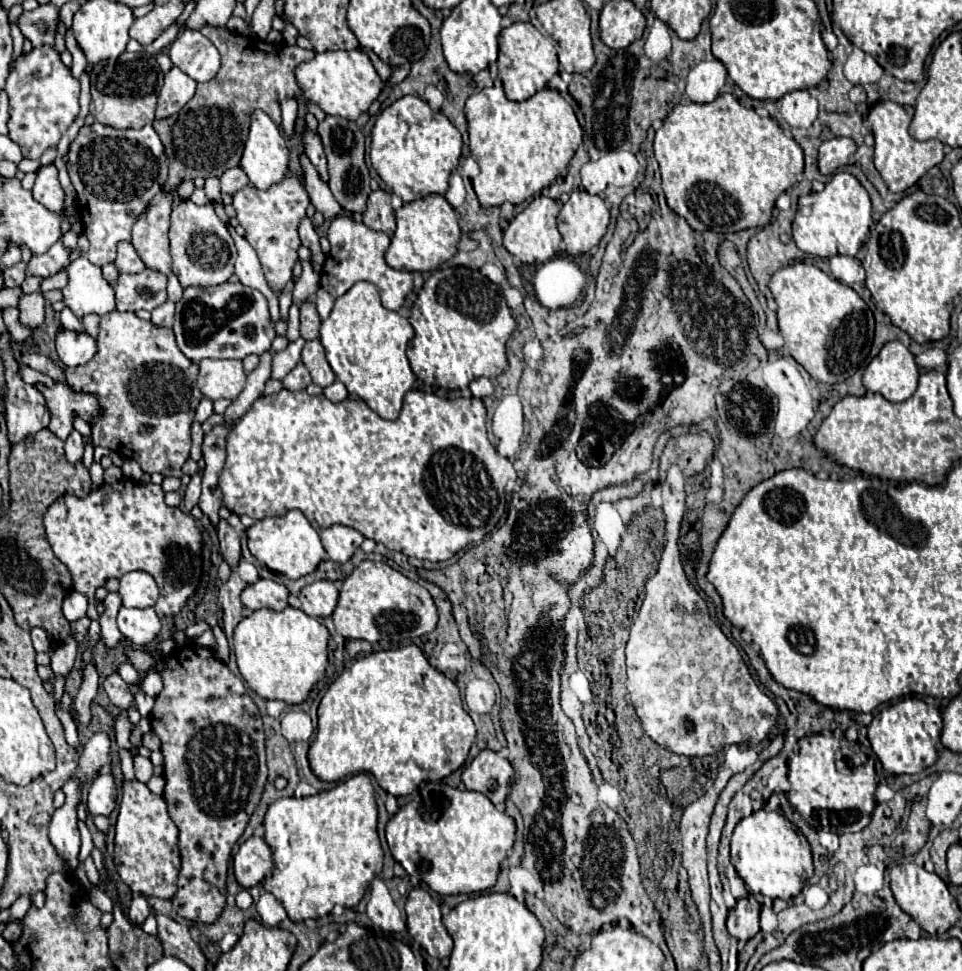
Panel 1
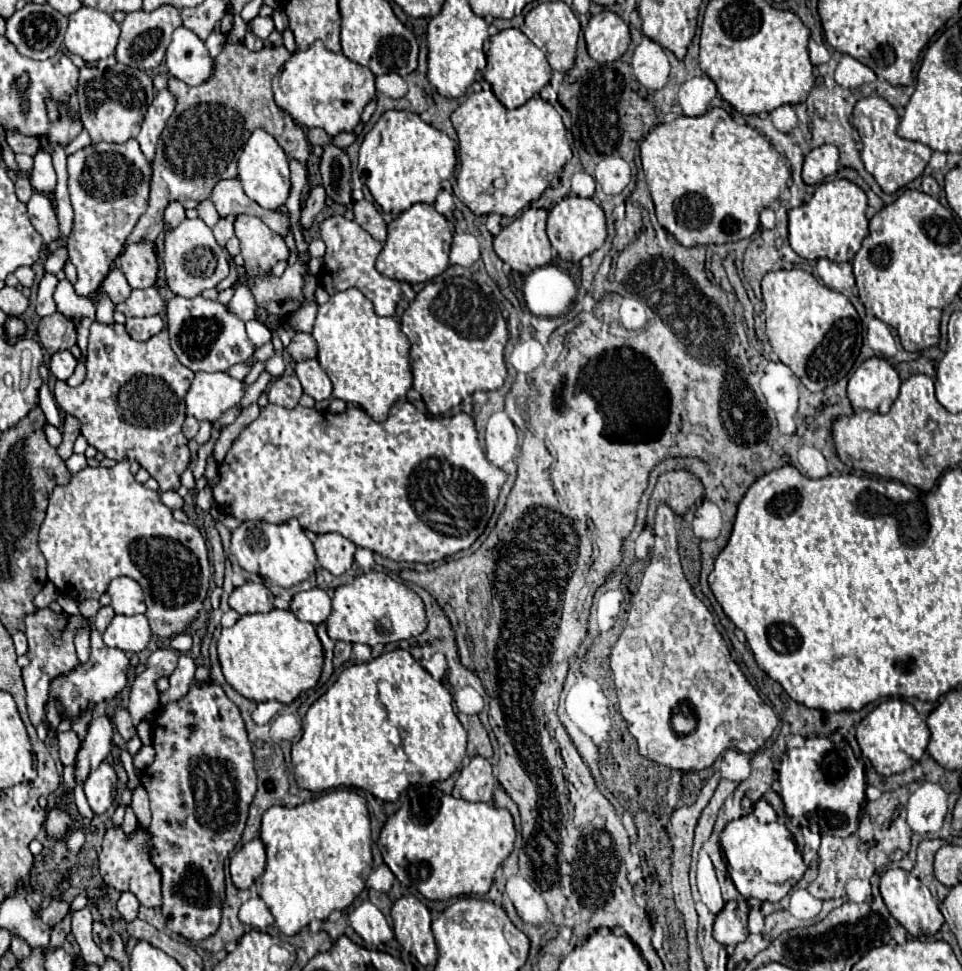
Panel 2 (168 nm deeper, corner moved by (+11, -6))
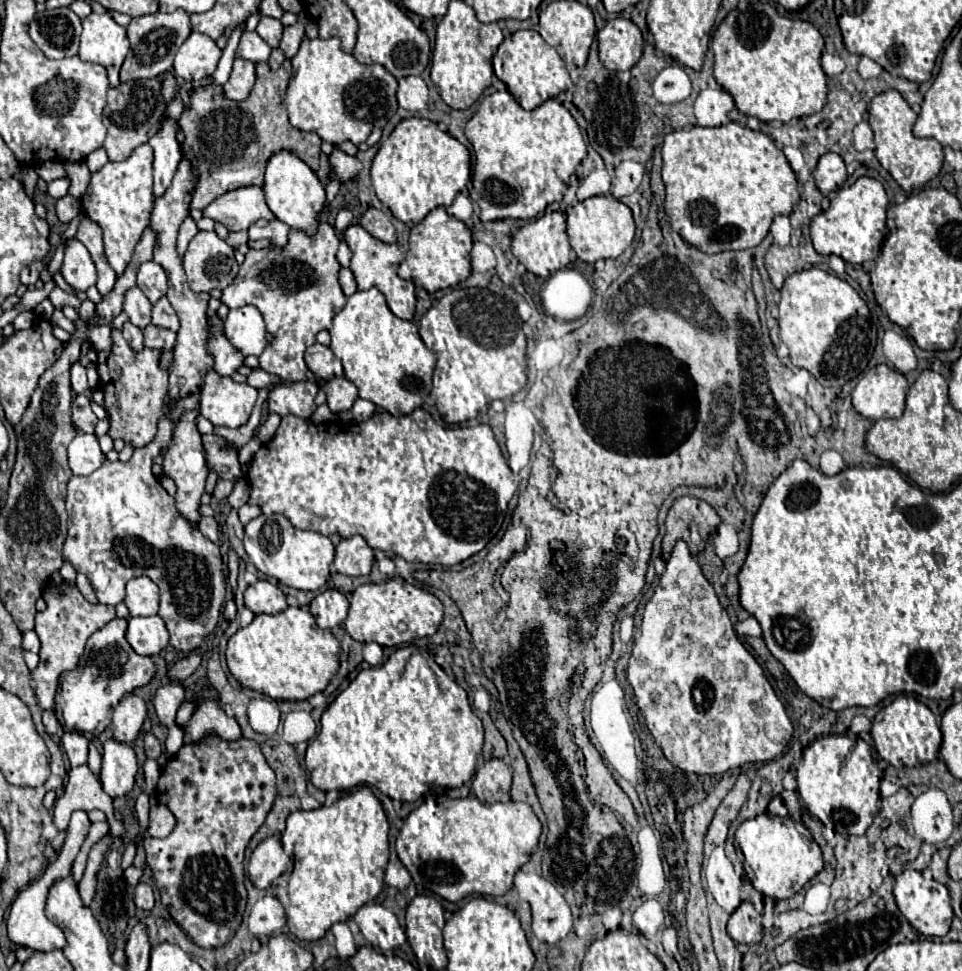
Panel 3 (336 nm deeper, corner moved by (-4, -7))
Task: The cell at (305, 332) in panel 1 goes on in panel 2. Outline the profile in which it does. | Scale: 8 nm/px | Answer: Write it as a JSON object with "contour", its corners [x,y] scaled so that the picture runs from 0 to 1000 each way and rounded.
{"contour":[[[309,342],[300,354],[300,365],[305,369],[305,373],[315,373],[315,371],[323,371],[330,367],[330,354],[325,350],[323,344],[315,344]]]}

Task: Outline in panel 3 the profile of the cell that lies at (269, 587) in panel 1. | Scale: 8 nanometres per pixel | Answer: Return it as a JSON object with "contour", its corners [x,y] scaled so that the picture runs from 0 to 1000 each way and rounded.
{"contour":[[[272,596],[266,602],[260,602],[256,607],[254,621],[266,633],[270,633],[270,631],[287,633],[287,631],[293,631],[299,625],[297,623],[297,613],[289,607],[289,602],[281,600],[277,596]]]}

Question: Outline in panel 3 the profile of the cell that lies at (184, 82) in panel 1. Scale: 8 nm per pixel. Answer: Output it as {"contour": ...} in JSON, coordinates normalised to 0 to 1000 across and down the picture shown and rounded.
{"contour":[[[175,120],[166,135],[154,145],[160,153],[160,201],[168,201],[175,191],[179,188],[179,182],[185,174],[185,168],[189,164],[187,147],[183,143],[185,125]]]}

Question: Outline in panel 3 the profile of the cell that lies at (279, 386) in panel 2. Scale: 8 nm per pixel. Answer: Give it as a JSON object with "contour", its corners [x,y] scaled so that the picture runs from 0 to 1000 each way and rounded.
{"contour":[[[308,392],[308,394],[293,394],[285,396],[279,409],[281,425],[289,427],[310,427],[322,429],[328,423],[326,409],[331,405],[331,396],[324,392]]]}

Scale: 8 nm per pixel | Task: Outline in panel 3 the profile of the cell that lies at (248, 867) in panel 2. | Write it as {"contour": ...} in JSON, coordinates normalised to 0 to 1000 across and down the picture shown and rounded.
{"contour":[[[279,862],[262,876],[258,903],[268,916],[279,916],[283,907],[289,905],[291,899],[295,899],[301,893],[301,889],[304,885],[295,878],[291,864]]]}

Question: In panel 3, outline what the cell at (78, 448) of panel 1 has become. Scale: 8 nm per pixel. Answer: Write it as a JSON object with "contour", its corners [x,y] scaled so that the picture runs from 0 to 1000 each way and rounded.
{"contour":[[[89,401],[75,415],[75,434],[77,440],[85,446],[98,446],[98,440],[102,436],[102,429],[94,419],[94,411],[96,411],[96,401]]]}

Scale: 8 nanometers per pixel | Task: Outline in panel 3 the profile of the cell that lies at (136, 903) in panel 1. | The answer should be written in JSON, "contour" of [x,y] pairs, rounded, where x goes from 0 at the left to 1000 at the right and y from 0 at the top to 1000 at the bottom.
{"contour":[[[143,909],[141,920],[139,920],[139,930],[143,936],[150,936],[150,938],[156,938],[160,934],[160,920],[158,920],[156,911]]]}

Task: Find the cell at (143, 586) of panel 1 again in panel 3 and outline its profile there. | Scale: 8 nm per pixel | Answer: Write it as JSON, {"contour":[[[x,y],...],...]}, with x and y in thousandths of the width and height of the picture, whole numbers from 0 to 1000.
{"contour":[[[141,594],[135,596],[131,602],[131,615],[129,615],[131,625],[135,627],[135,635],[154,635],[164,631],[164,605],[154,596],[154,594]]]}

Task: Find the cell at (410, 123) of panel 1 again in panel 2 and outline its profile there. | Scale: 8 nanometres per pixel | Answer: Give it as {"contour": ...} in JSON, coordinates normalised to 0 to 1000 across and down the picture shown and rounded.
{"contour":[[[402,113],[381,136],[373,152],[371,175],[396,216],[413,222],[433,208],[450,210],[458,187],[471,181],[473,167],[473,146],[467,140],[442,128],[429,115]]]}

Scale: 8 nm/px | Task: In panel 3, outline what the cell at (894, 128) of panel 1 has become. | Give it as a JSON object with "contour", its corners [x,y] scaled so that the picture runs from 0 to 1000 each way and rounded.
{"contour":[[[929,92],[911,98],[902,112],[904,131],[909,136],[909,158],[915,170],[929,182],[929,186],[942,197],[948,199],[960,193],[967,184],[971,184],[981,168],[979,149],[973,143],[952,143],[948,139],[948,131],[952,127],[952,116],[938,102],[938,98]]]}

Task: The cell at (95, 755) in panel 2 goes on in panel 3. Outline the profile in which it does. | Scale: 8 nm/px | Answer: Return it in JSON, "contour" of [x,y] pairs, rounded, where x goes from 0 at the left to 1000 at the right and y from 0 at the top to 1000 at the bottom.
{"contour":[[[133,716],[125,722],[125,726],[119,730],[116,738],[116,757],[121,763],[133,763],[137,765],[148,751],[148,745],[152,740],[152,726],[146,718]]]}

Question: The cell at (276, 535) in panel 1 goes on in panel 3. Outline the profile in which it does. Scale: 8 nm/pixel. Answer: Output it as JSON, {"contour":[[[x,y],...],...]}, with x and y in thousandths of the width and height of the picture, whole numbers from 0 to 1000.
{"contour":[[[270,530],[256,541],[254,563],[260,578],[266,582],[268,588],[274,592],[287,594],[291,600],[314,607],[314,609],[328,609],[333,607],[343,594],[343,580],[347,576],[347,561],[345,557],[328,547],[314,547],[308,545],[297,532],[293,530]]]}

